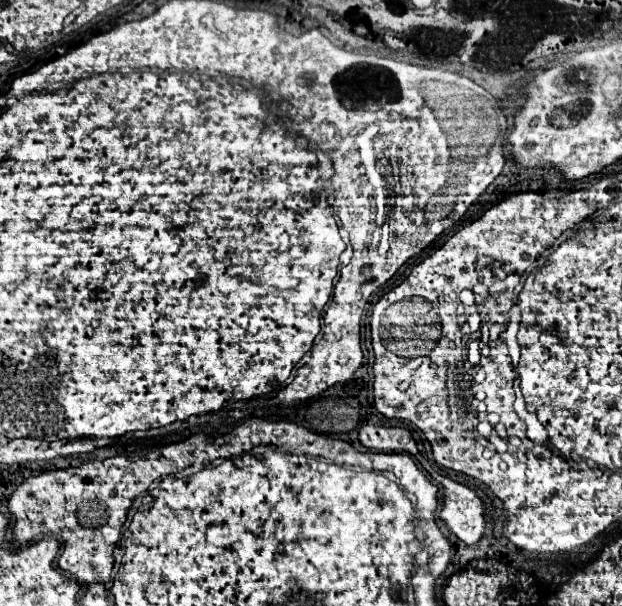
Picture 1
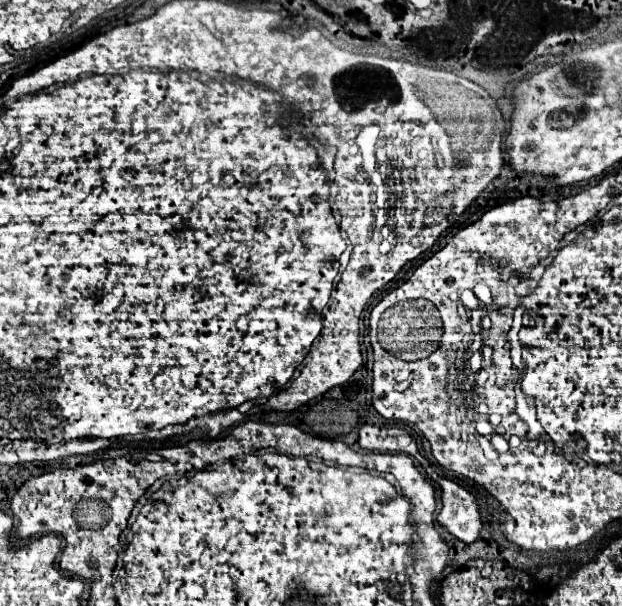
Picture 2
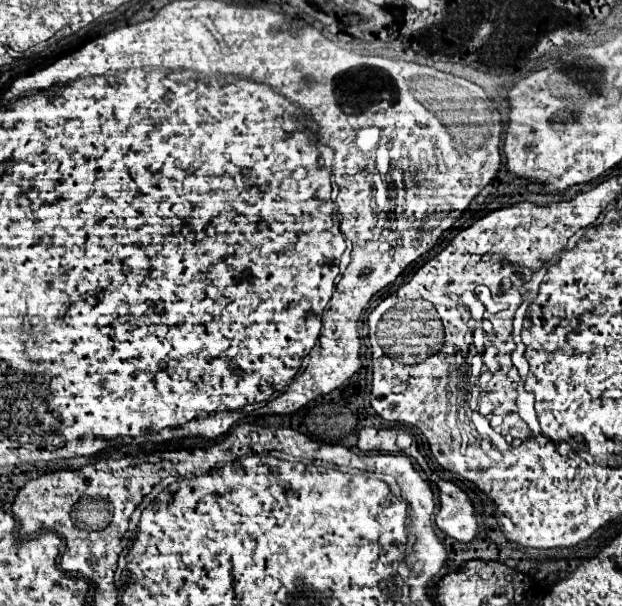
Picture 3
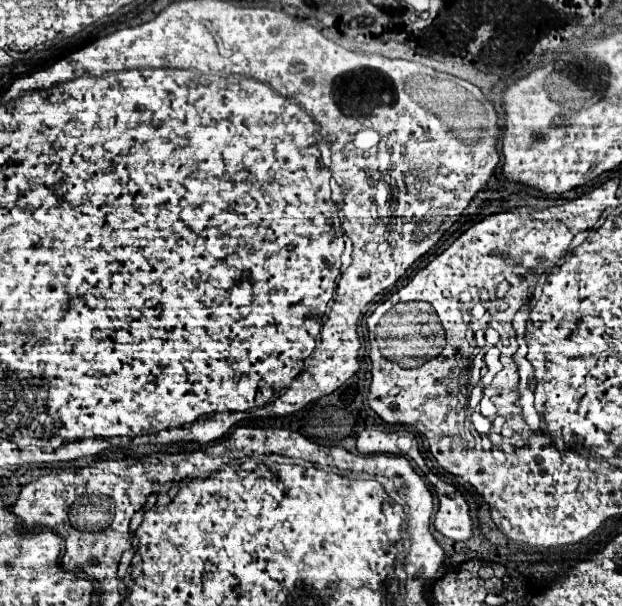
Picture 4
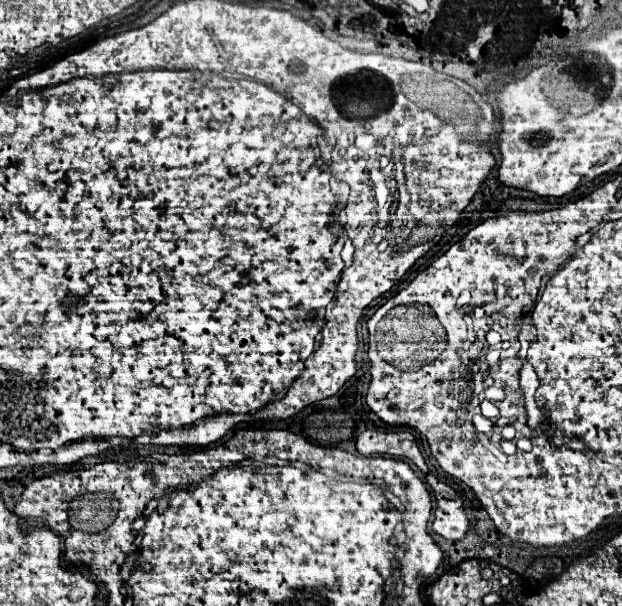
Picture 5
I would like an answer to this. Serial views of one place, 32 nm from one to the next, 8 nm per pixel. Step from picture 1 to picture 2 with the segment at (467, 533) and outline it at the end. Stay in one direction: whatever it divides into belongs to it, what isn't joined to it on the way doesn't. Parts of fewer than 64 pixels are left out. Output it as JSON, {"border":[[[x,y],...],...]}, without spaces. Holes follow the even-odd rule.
{"border":[[[432,472],[432,478],[442,488],[442,510],[438,514],[438,522],[446,526],[446,530],[456,536],[458,540],[472,544],[480,538],[482,518],[480,506],[474,494],[470,494],[460,484],[442,478]]]}

